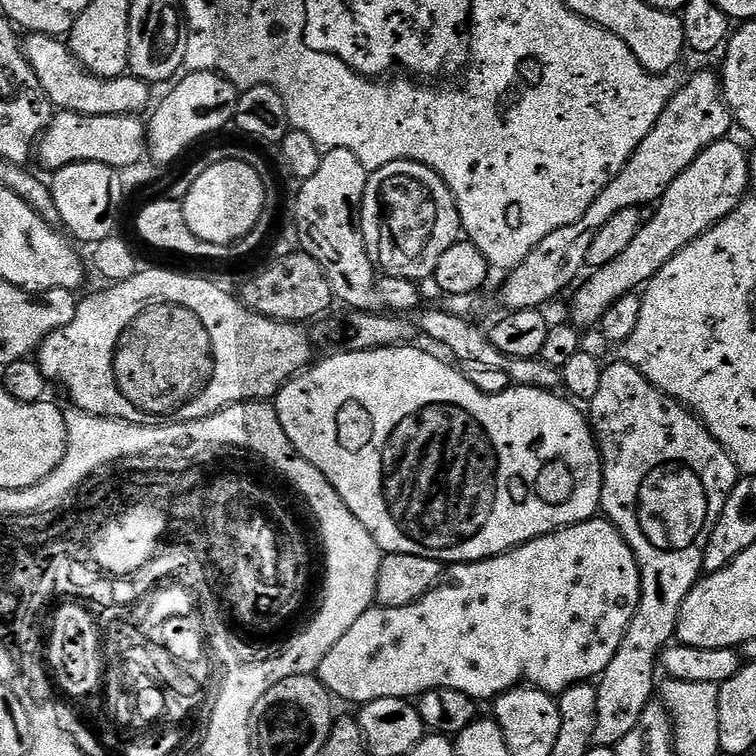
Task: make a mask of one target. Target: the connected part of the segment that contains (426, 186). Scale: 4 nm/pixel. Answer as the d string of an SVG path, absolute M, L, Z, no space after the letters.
M399 160L382 166L368 177L364 201L360 204L360 229L369 256L373 257L379 271L386 276L423 282L431 281L436 274L438 258L450 250L462 236L458 206L442 178L413 160Z

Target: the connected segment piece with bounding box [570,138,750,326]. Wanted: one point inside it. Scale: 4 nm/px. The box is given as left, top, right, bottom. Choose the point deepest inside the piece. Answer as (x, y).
(713, 185)

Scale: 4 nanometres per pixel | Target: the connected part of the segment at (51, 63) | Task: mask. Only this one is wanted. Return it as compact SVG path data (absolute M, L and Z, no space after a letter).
M28 34L23 37L22 47L24 57L28 59L29 66L38 78L41 93L49 105L57 104L57 109L79 112L81 116L127 116L143 113L143 108L149 107L148 99L151 98L153 89L148 81L131 74L113 80L101 80L98 76L85 74L63 39Z

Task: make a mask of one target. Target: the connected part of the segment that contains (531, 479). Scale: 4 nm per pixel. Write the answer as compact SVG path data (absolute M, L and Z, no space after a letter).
M401 346L398 348L375 348L369 352L346 352L337 351L337 356L328 356L324 361L313 363L307 370L295 375L274 397L274 407L278 418L282 422L282 430L290 438L290 442L295 446L302 458L306 458L318 470L322 470L322 474L330 482L330 486L342 498L342 502L350 510L350 514L354 514L354 518L358 518L358 522L362 522L362 526L366 526L366 530L370 530L370 534L374 538L374 542L384 554L414 554L418 558L430 558L431 560L440 561L441 565L451 566L453 564L469 564L470 562L478 562L486 558L494 558L503 552L509 552L511 548L522 546L526 542L530 542L539 536L545 536L551 532L557 532L559 528L566 526L574 526L578 522L586 522L593 519L600 512L600 495L602 494L602 482L604 481L604 471L600 465L600 450L596 447L596 438L592 434L592 425L589 417L584 416L575 408L577 405L571 399L556 396L555 391L547 388L521 388L519 386L510 386L505 392L490 395L489 392L478 390L478 386L474 386L471 379L467 375L463 376L459 372L459 367L453 366L447 359L439 360L436 356L431 356L428 352L423 352L417 346Z

